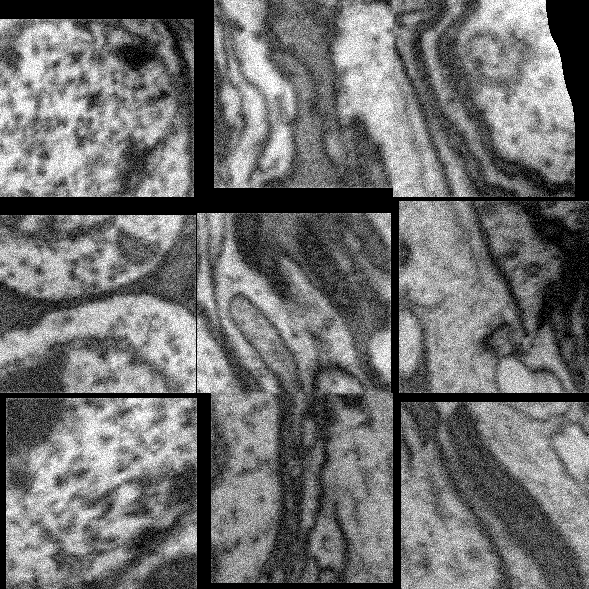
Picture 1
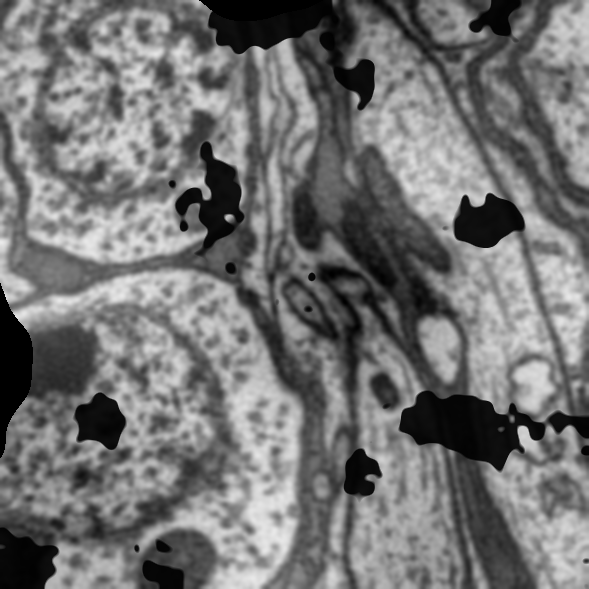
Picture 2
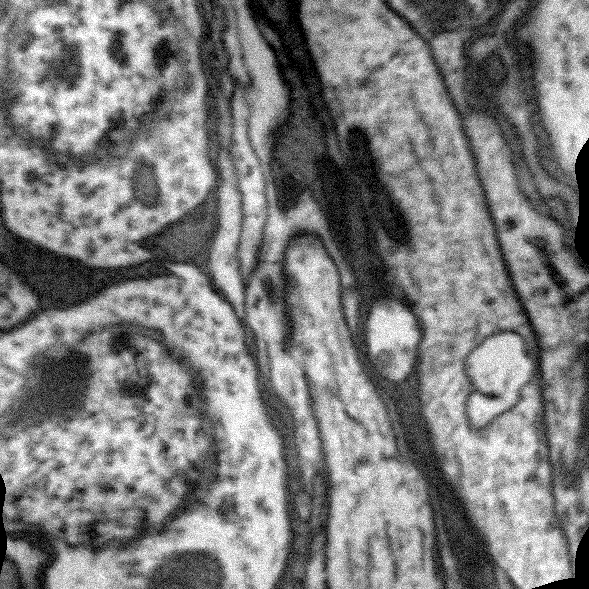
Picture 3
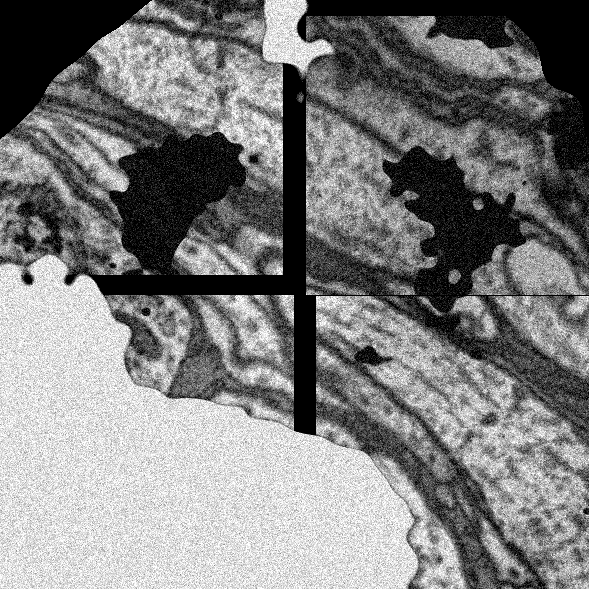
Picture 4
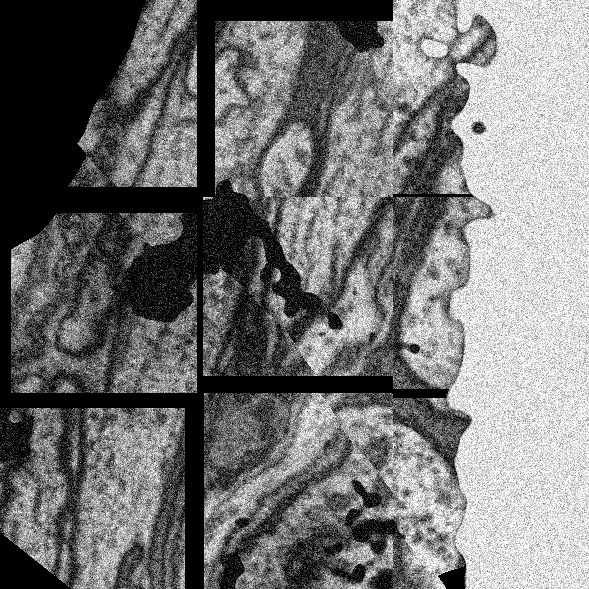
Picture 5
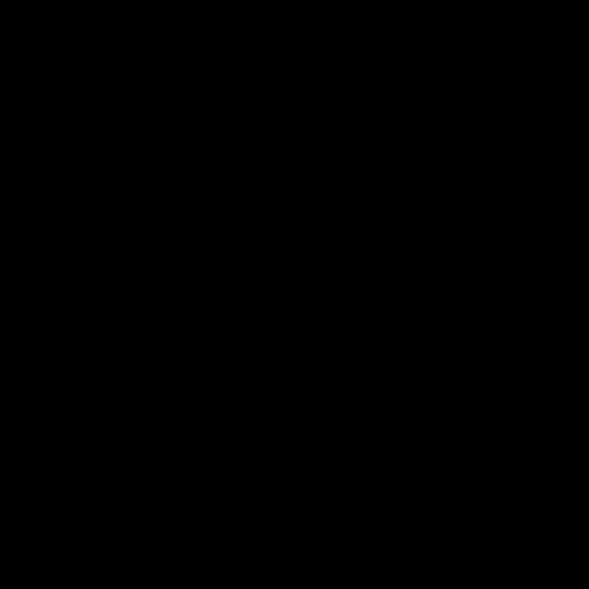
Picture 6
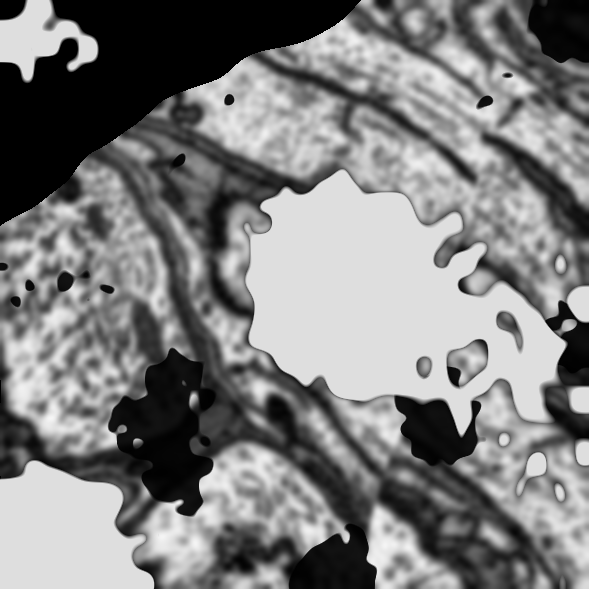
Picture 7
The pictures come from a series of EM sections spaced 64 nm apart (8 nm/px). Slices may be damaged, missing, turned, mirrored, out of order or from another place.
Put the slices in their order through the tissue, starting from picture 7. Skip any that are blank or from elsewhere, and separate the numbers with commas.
7, 5, 4, 3, 2, 1

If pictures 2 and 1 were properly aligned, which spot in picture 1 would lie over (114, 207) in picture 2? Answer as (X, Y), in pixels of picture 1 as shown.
(53, 240)

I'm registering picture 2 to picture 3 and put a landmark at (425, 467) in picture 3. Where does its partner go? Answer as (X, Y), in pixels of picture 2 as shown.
(471, 481)

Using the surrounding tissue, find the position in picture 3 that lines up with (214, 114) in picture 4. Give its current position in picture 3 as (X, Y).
(356, 85)

